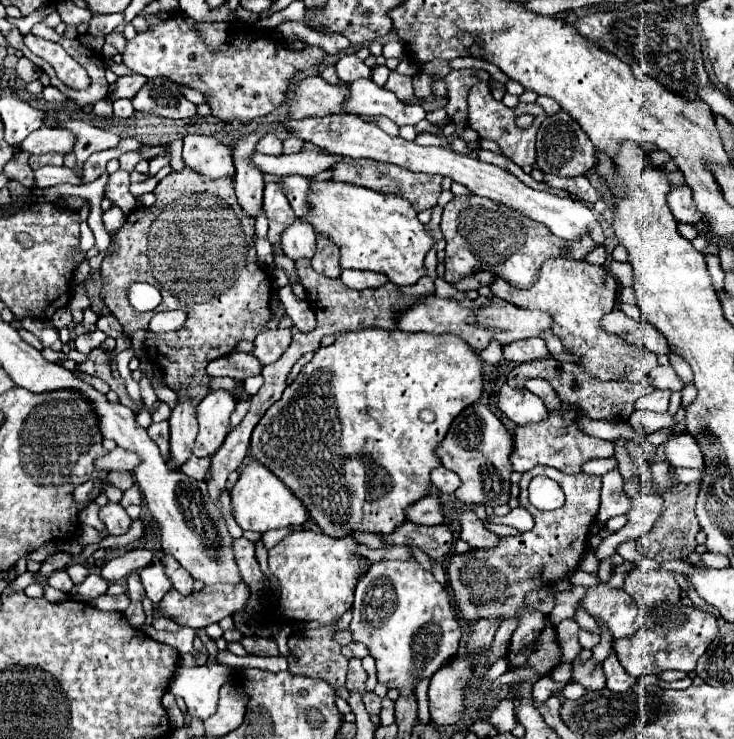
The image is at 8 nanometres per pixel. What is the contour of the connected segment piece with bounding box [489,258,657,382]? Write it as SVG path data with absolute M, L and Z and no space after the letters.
M549 258L539 270L539 280L529 290L513 288L499 276L495 276L489 290L519 308L549 312L553 316L553 334L561 338L569 352L581 356L581 364L597 378L643 382L657 366L657 356L653 352L631 346L623 342L623 338L607 334L601 328L601 318L615 310L617 300L617 280L603 266L571 258Z

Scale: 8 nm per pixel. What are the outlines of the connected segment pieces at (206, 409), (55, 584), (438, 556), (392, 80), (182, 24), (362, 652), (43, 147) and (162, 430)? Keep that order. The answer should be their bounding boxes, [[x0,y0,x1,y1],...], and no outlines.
[[193,390,235,456],[47,570,73,592],[381,522,453,562],[385,72,413,104],[121,14,325,120],[341,642,367,658],[19,126,75,156],[147,422,171,462]]

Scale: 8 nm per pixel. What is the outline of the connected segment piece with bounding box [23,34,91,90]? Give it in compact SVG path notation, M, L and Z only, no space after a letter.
M25 34L23 36L25 40L25 46L41 56L43 60L47 60L55 72L57 72L57 78L69 86L69 88L75 88L75 90L83 90L89 86L89 78L87 78L87 72L83 70L83 66L79 66L59 44L55 42L49 42L49 40L43 40L43 38L37 38L33 34Z

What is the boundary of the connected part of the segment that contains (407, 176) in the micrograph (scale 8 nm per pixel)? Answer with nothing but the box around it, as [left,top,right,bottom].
[333,158,441,210]

